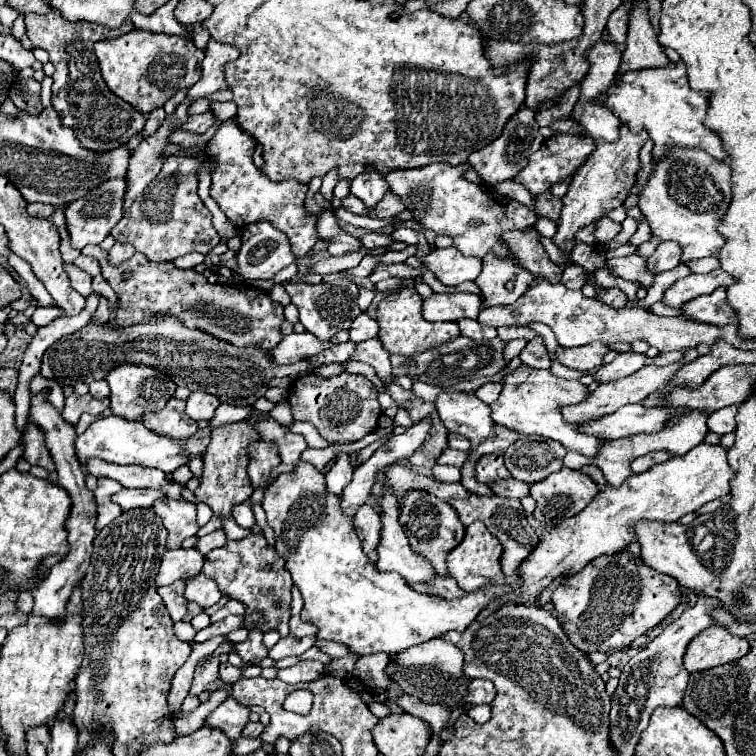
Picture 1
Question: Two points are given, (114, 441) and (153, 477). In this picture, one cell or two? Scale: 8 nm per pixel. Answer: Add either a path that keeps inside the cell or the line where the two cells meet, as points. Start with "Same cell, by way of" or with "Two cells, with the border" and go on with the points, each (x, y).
Two cells, with the border (90, 473), (86, 467), (86, 461), (89, 461), (91, 458), (100, 458), (105, 460), (105, 462), (120, 465), (155, 467), (160, 468), (166, 473)

